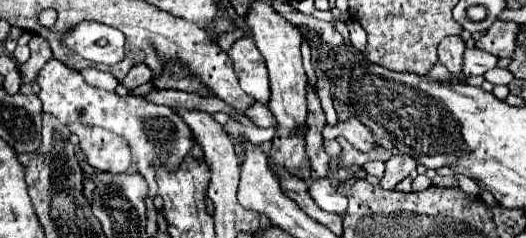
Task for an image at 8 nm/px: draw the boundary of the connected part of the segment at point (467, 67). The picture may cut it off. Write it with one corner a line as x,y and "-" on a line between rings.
466,49
464,51
464,61
462,61
462,73
464,77
472,75
484,75
486,71
494,69
498,59
486,51
480,49

